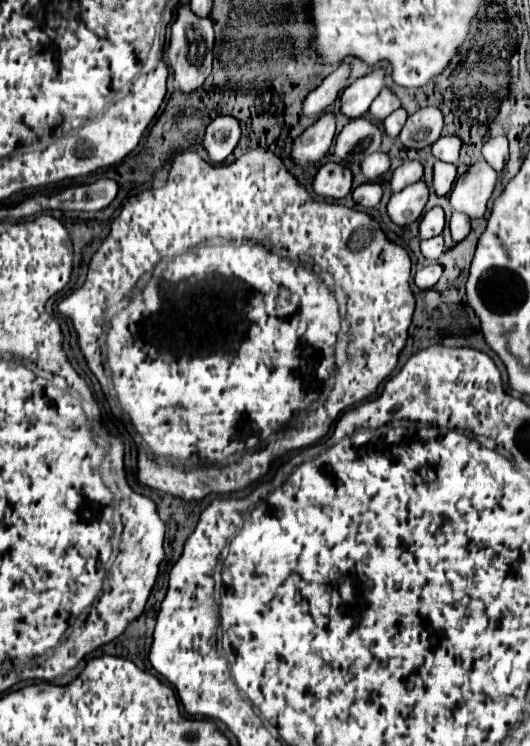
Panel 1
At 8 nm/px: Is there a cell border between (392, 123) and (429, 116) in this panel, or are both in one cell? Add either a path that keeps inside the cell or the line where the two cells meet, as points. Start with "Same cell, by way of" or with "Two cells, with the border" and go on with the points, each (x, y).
Two cells, with the border (398, 139), (399, 134), (401, 133), (401, 130), (403, 129), (403, 126), (405, 125), (408, 116)

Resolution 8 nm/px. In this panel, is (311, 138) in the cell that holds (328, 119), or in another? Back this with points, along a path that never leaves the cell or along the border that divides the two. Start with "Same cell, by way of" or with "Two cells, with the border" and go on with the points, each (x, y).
Same cell, by way of (320, 131)

